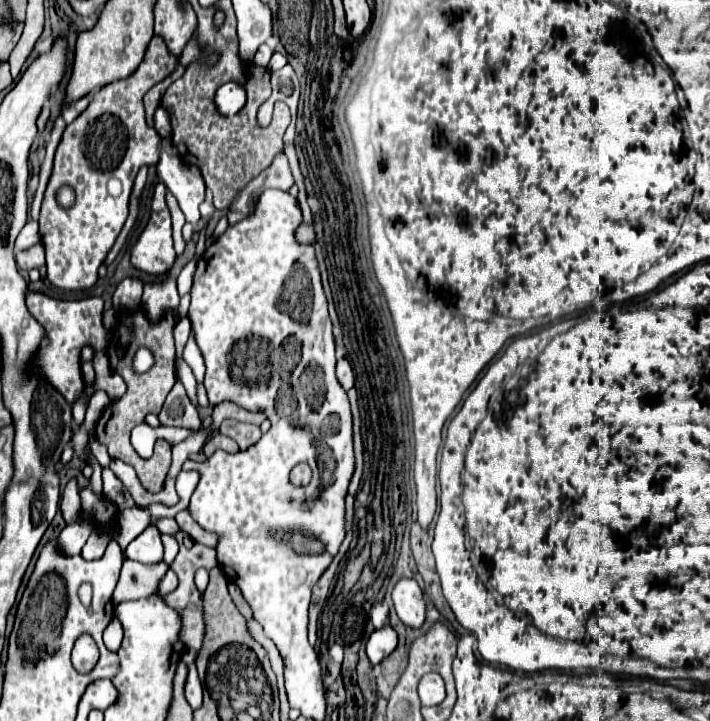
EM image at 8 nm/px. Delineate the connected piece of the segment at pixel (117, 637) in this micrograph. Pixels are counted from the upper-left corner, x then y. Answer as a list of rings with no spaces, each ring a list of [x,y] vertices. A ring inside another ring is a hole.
[[[118,618],[112,621],[104,630],[104,644],[112,652],[117,652],[122,642],[122,624]]]

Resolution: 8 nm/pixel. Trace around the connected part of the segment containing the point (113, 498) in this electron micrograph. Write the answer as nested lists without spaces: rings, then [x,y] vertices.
[[[104,468],[102,480],[104,480],[104,496],[106,496],[118,510],[136,506],[136,502],[132,500],[130,492],[128,492],[128,490],[124,488],[124,484],[114,476],[114,472],[112,472],[110,468]]]

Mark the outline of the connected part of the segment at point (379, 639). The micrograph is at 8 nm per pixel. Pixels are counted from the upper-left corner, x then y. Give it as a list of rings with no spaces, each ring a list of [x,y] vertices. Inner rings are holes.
[[[384,626],[380,630],[374,630],[366,642],[366,654],[370,658],[370,662],[376,666],[380,664],[388,654],[392,654],[392,650],[398,644],[398,636],[392,630],[392,626]]]

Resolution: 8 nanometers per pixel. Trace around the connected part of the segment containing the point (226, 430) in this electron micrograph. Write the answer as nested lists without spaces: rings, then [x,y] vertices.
[[[224,420],[222,426],[220,426],[220,434],[230,436],[232,440],[236,440],[240,450],[246,450],[248,446],[256,444],[260,440],[260,436],[262,436],[258,426],[242,424],[242,422],[234,422],[234,420]]]

